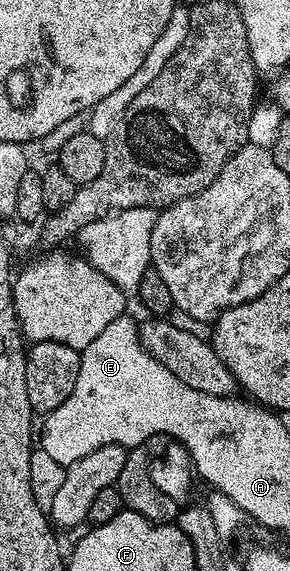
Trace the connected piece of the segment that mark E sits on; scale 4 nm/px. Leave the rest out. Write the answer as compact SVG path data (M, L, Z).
M118 318L93 343L86 346L79 355L81 368L77 372L77 384L73 384L73 392L69 392L61 408L42 419L43 435L40 438L38 435L38 445L49 452L50 458L57 460L57 464L69 467L81 460L81 456L89 456L89 452L106 446L142 446L148 441L146 438L151 438L154 434L168 434L171 437L168 439L182 444L185 439L191 438L191 434L195 434L193 438L197 438L197 422L211 424L213 420L225 418L225 424L229 424L231 420L235 420L235 424L249 424L249 420L263 420L267 415L266 409L245 406L238 402L238 397L214 398L212 394L194 390L189 384L181 384L181 380L177 380L177 376L173 376L173 372L169 372L169 368L161 365L147 350L138 325L135 326L129 318Z

